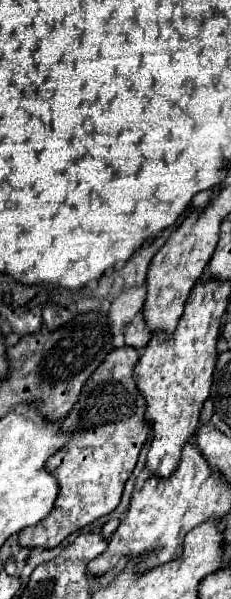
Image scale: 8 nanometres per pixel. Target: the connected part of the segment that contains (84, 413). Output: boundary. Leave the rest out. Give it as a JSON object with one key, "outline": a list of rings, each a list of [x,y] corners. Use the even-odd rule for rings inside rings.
{"outline":[[[125,346],[125,348],[113,350],[101,362],[99,370],[95,370],[95,374],[89,378],[87,386],[83,386],[83,394],[79,396],[77,404],[63,420],[63,428],[71,432],[69,442],[67,442],[67,446],[57,450],[47,462],[47,470],[51,470],[59,478],[59,484],[61,484],[59,498],[55,500],[55,510],[51,510],[51,514],[47,518],[43,518],[43,522],[37,522],[35,526],[29,526],[21,532],[21,538],[19,538],[21,546],[55,548],[69,534],[81,530],[83,526],[113,512],[119,506],[123,486],[135,468],[139,452],[141,452],[141,448],[149,436],[149,430],[151,430],[151,426],[145,418],[147,404],[145,404],[145,398],[141,396],[141,392],[135,384],[135,376],[133,376],[133,368],[137,362],[139,362],[139,352],[135,348]]]}

